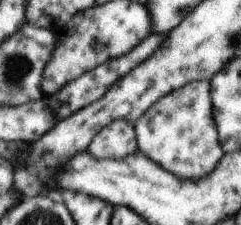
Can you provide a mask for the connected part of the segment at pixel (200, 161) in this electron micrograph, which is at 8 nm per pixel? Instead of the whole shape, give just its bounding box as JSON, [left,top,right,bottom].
[136,81,223,179]

